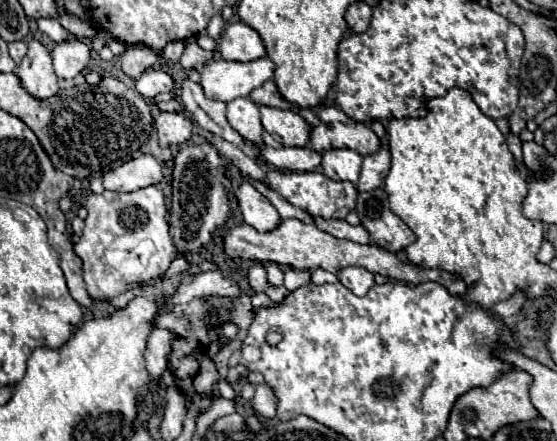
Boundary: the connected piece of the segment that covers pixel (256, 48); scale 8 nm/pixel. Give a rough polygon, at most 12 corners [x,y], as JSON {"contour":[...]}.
{"contour":[[243,21],[225,27],[217,49],[227,61],[265,55],[263,39]]}

